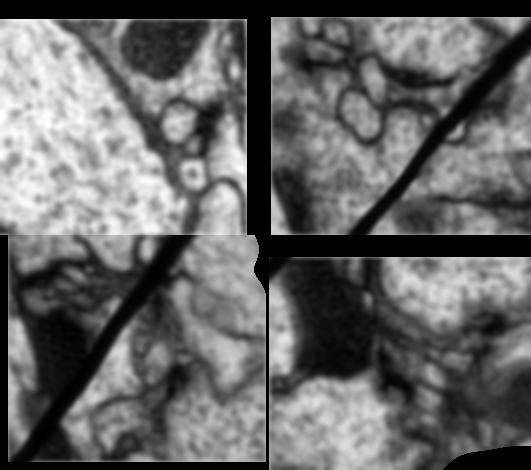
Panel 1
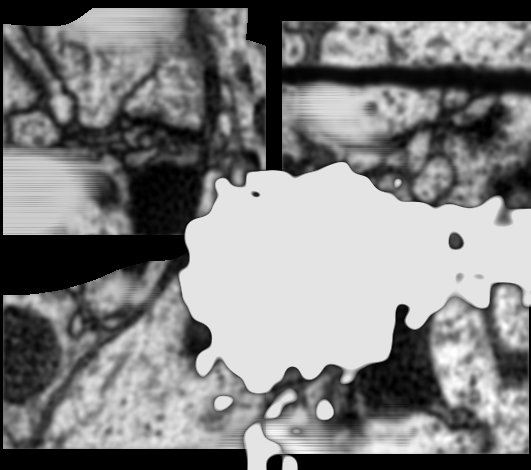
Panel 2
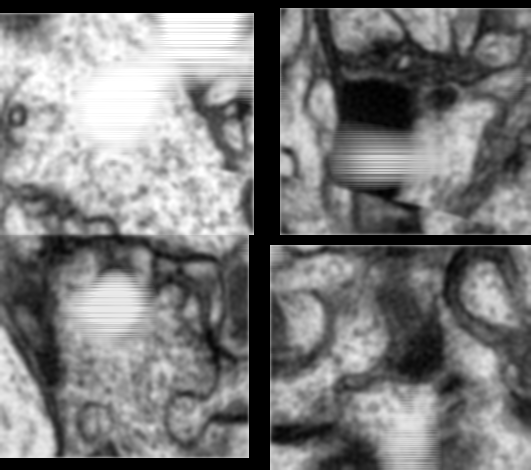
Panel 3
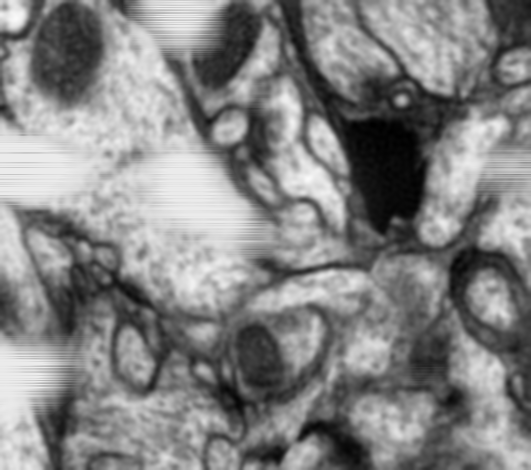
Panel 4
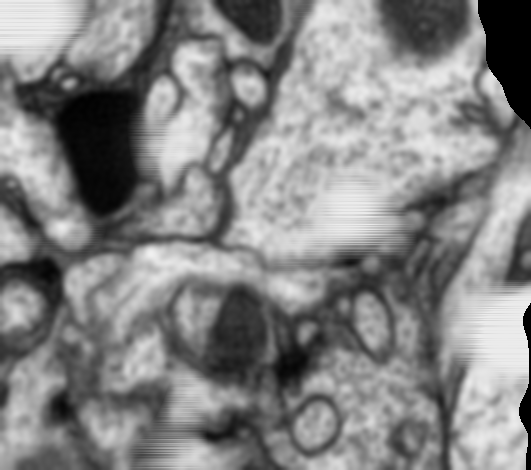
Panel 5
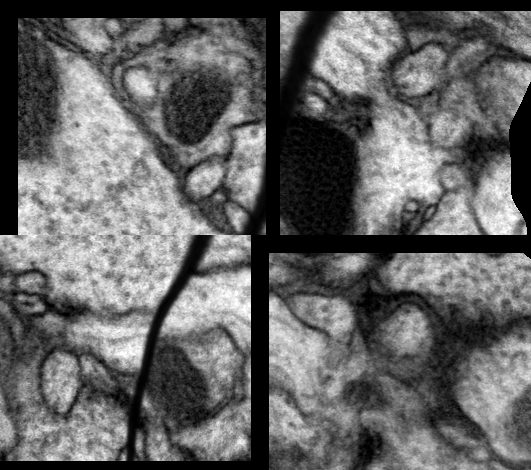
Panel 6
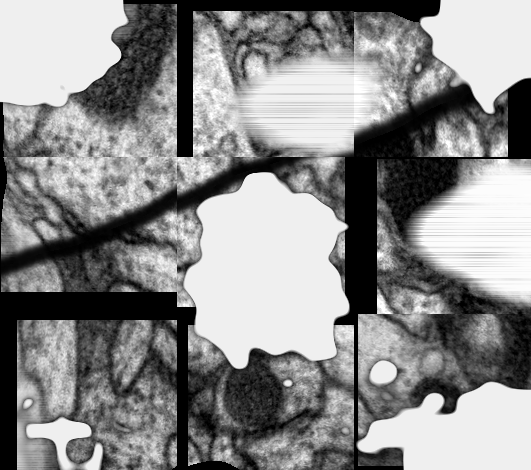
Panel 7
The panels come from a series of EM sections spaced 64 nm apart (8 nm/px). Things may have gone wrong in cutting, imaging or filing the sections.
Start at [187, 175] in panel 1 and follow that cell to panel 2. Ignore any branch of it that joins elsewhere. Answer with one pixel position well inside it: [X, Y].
[293, 47]

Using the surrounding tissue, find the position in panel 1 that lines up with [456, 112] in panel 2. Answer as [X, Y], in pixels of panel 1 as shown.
[335, 49]

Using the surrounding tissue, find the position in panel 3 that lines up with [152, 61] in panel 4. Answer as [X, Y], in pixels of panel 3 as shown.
[133, 20]

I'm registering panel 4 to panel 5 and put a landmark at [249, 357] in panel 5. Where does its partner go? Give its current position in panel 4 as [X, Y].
[260, 394]

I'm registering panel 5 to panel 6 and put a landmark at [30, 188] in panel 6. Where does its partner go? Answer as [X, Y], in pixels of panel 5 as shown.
[417, 95]

